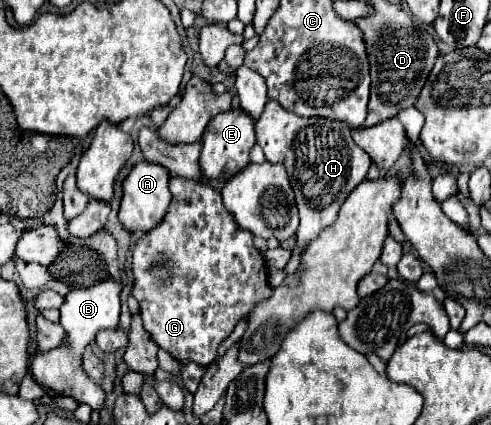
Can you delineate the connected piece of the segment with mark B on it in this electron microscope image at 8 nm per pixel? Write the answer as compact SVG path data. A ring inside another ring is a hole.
M105 279L93 287L87 289L71 289L65 295L65 301L61 305L61 319L59 325L65 329L63 345L59 345L53 351L39 351L31 363L29 371L31 375L47 389L73 397L77 401L85 401L91 405L91 409L101 409L105 403L105 393L99 389L83 371L83 351L85 347L95 339L95 333L101 329L115 329L119 325L119 293L121 283L113 279Z

